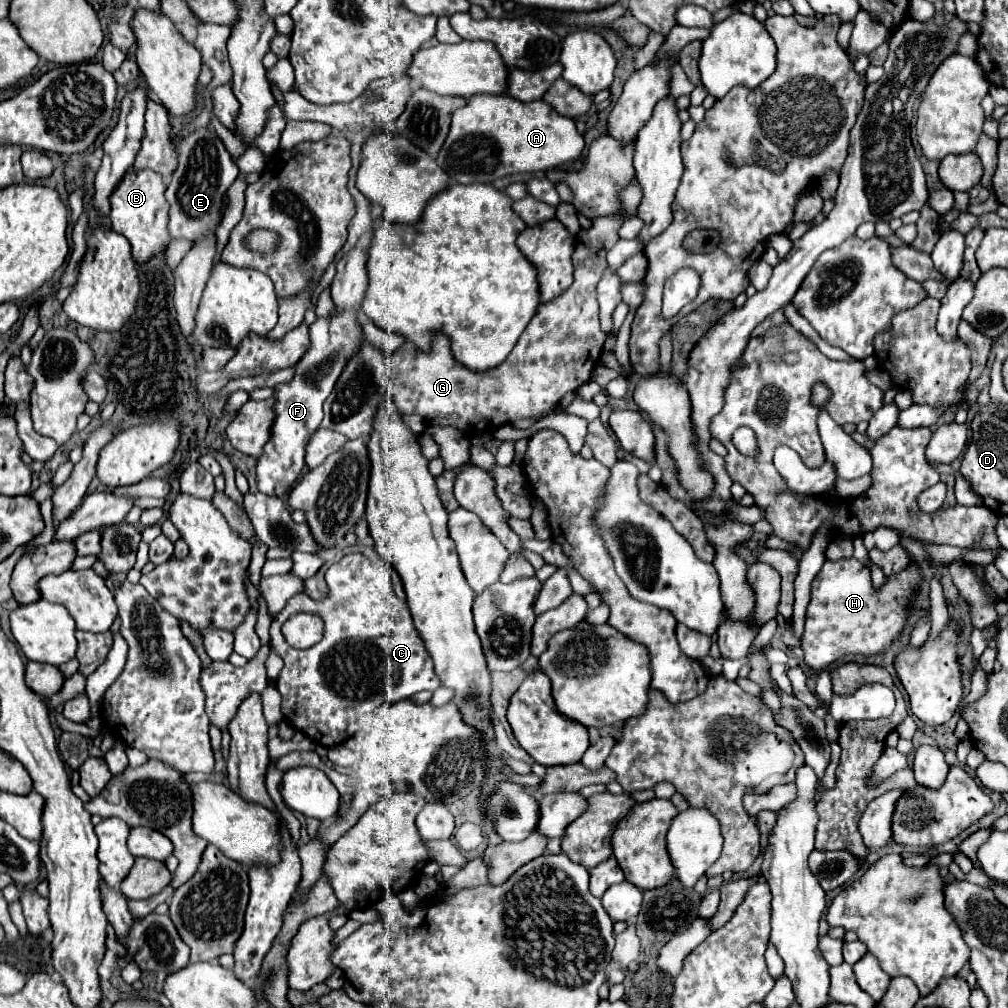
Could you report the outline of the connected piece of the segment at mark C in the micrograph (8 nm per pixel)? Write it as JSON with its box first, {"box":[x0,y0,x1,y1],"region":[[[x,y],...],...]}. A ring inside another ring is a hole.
{"box":[271,553,441,751],"region":[[[349,553],[341,561],[333,563],[327,569],[325,581],[329,585],[329,597],[325,597],[323,601],[313,601],[311,597],[307,597],[307,593],[297,593],[295,597],[291,597],[287,601],[285,609],[271,621],[271,649],[285,661],[277,681],[275,681],[275,687],[283,695],[281,711],[289,725],[303,731],[307,737],[311,737],[315,743],[319,743],[323,747],[341,745],[349,737],[352,737],[355,751],[361,751],[361,743],[367,737],[367,733],[371,731],[373,717],[375,717],[375,711],[379,709],[379,705],[407,699],[425,689],[435,691],[441,685],[439,685],[439,677],[435,675],[435,669],[433,669],[433,659],[427,653],[423,639],[413,625],[409,607],[403,599],[399,599],[395,595],[391,577],[385,569],[377,569],[361,553]],[[301,611],[315,611],[325,623],[323,639],[309,649],[291,647],[281,633],[283,623],[291,615],[301,613]]]}

